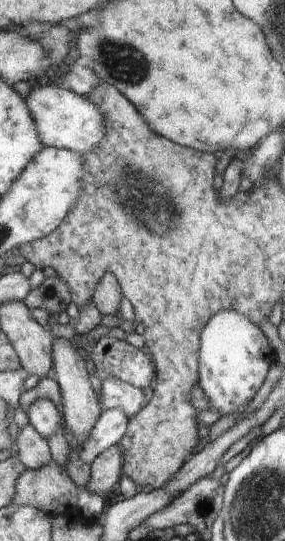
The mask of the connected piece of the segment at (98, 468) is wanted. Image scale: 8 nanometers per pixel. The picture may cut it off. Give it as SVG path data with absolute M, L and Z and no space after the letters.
M117 444L102 451L90 464L91 479L85 487L86 491L106 499L106 495L117 490L122 477L122 455L122 448Z

